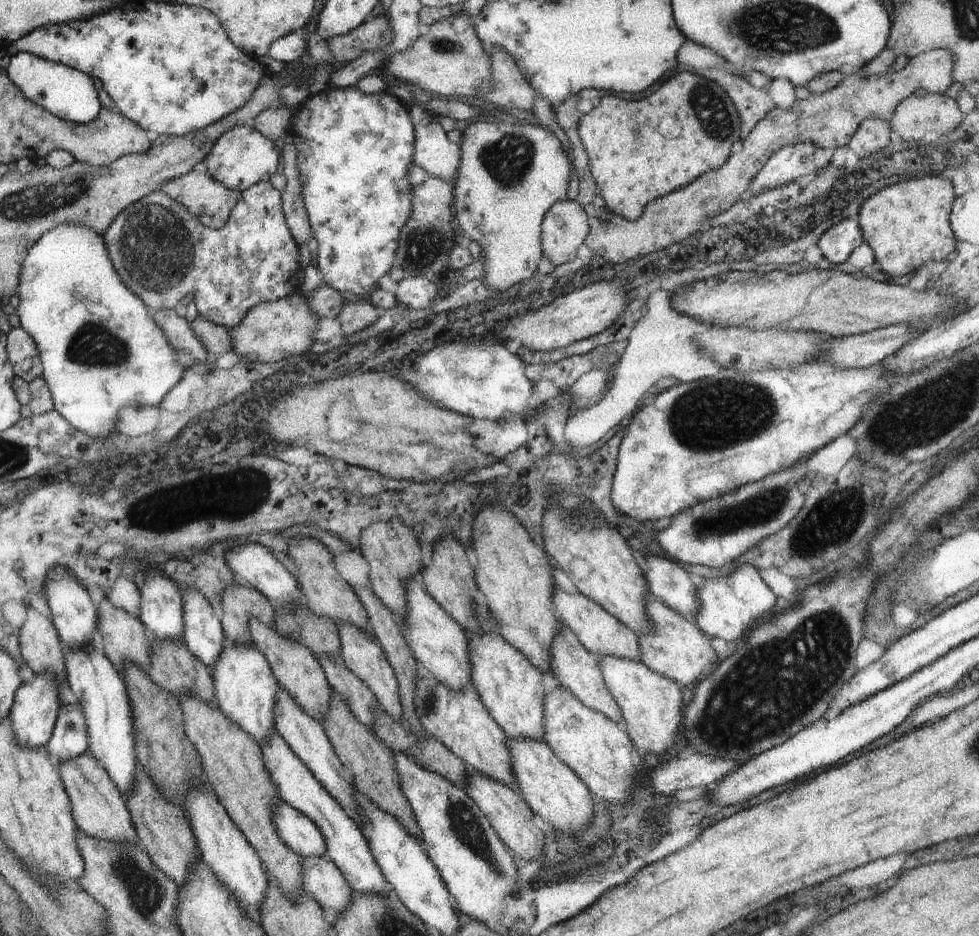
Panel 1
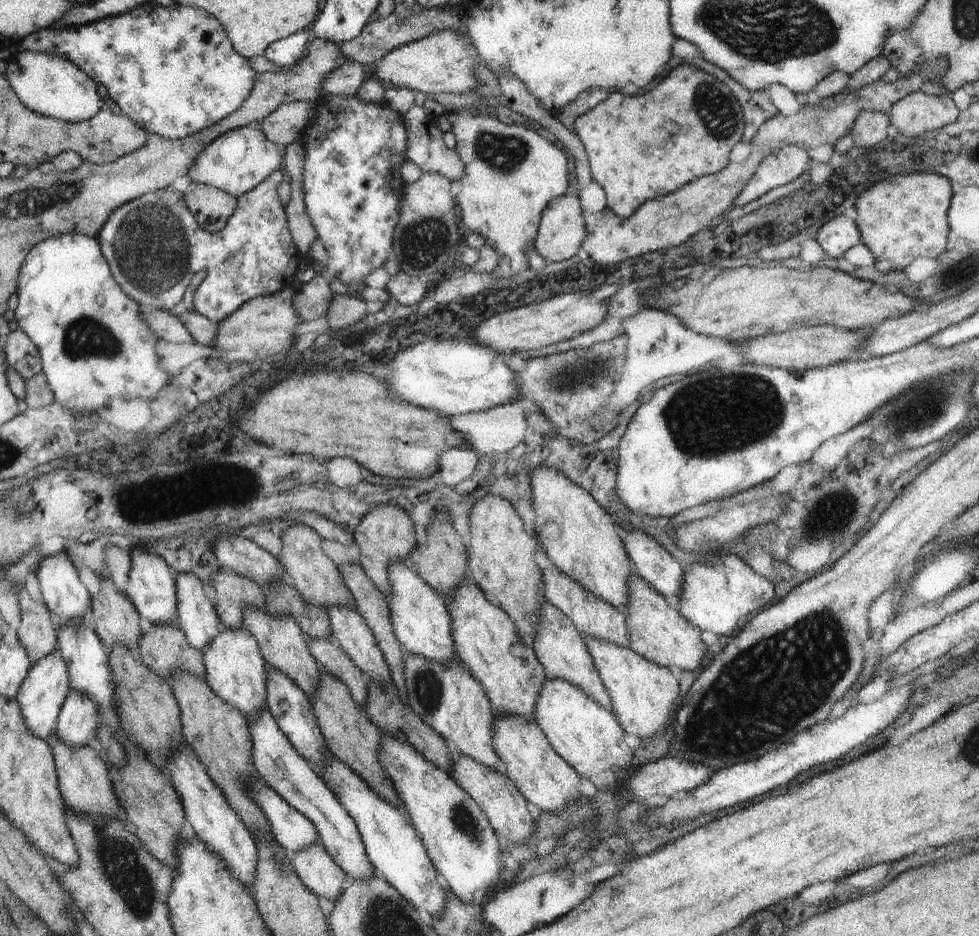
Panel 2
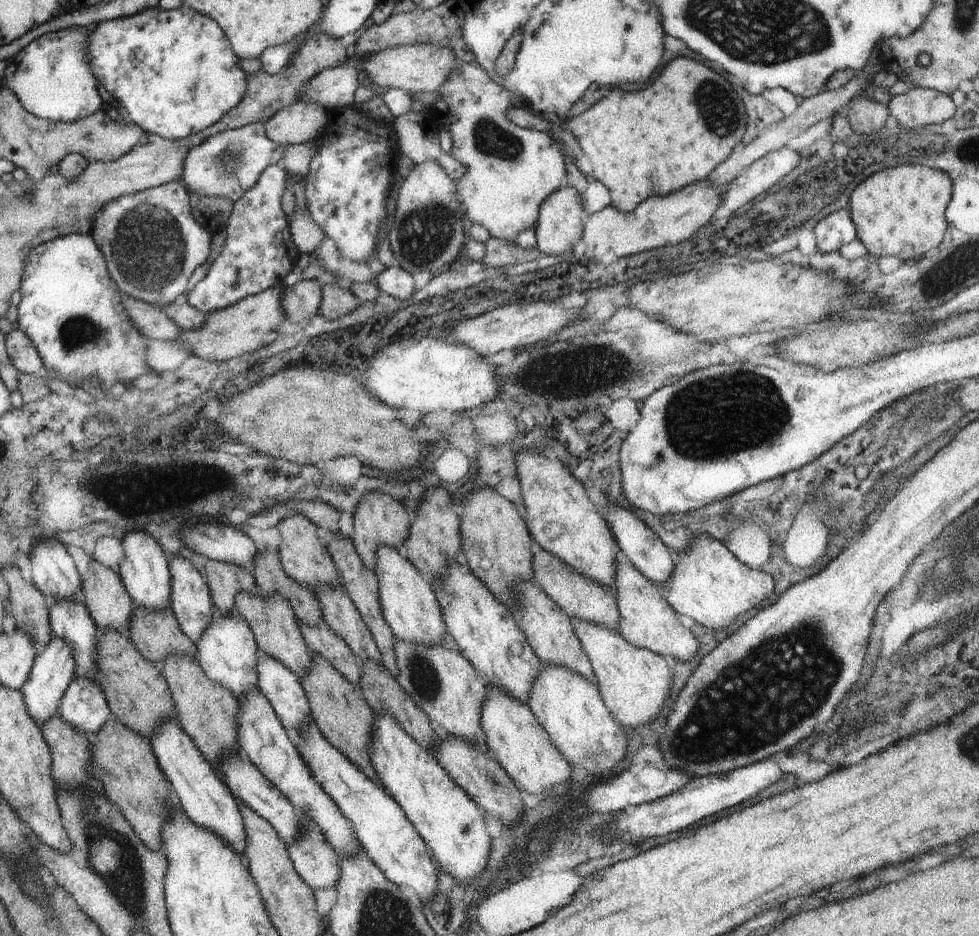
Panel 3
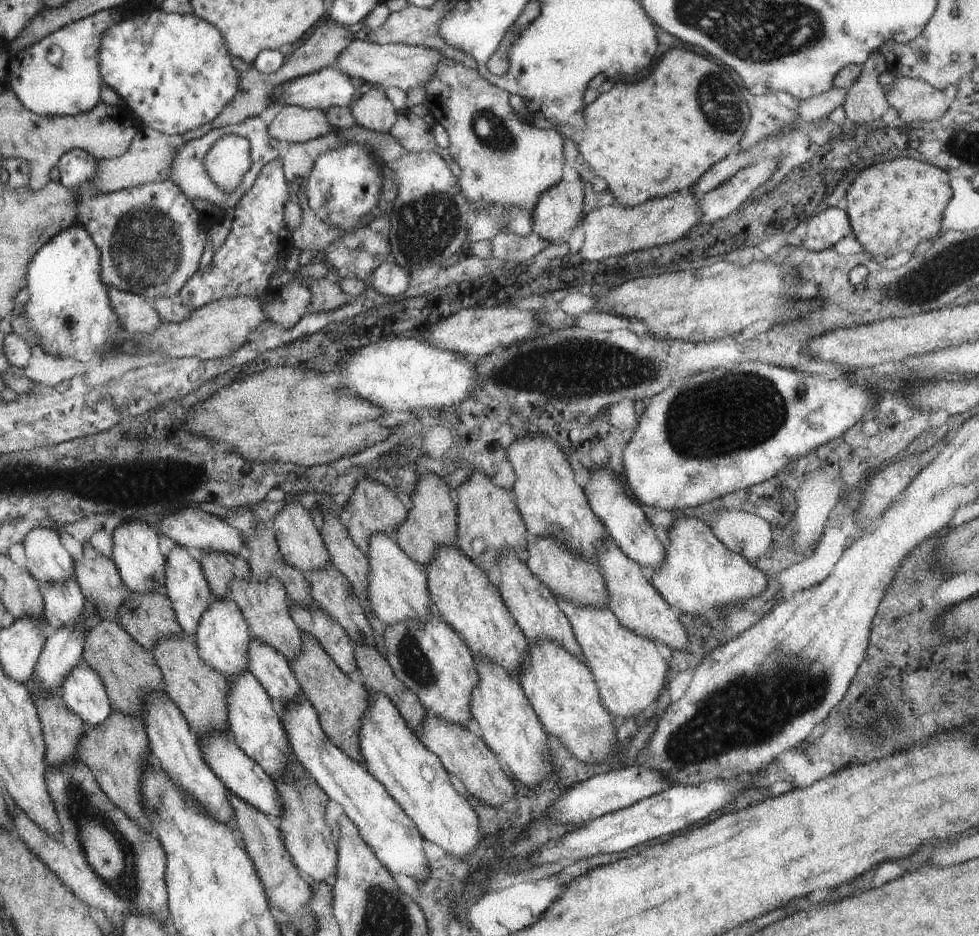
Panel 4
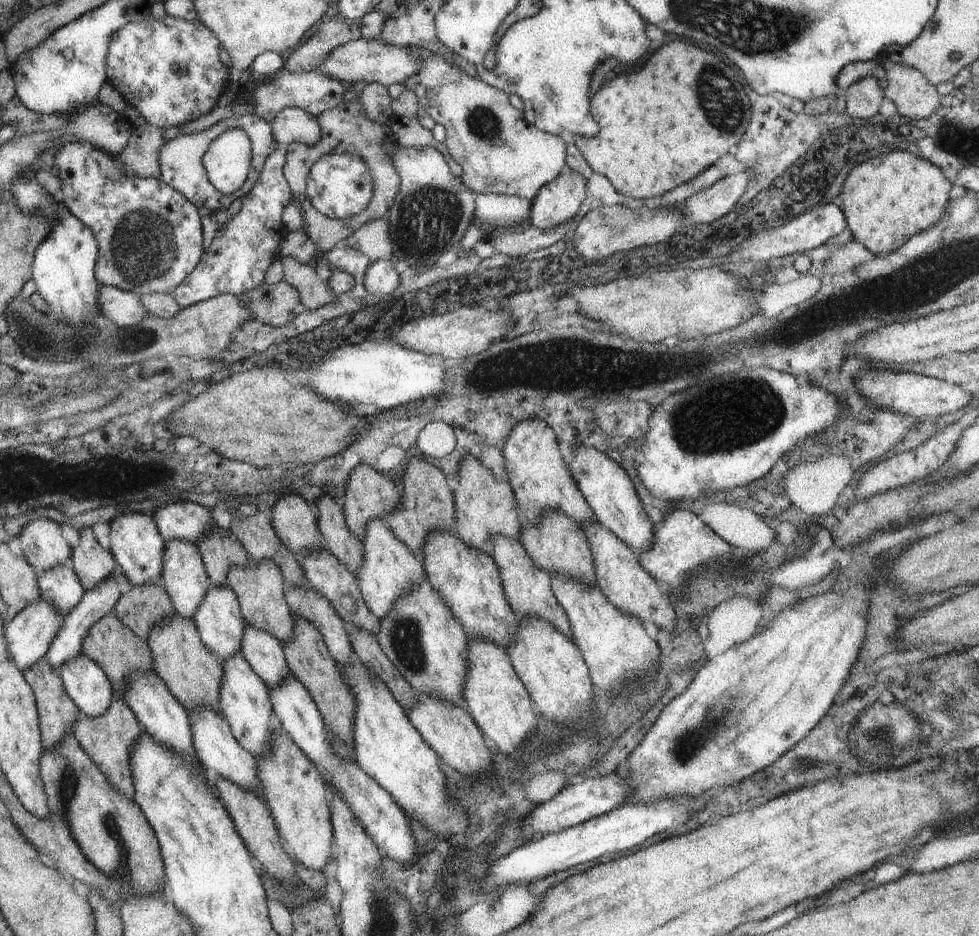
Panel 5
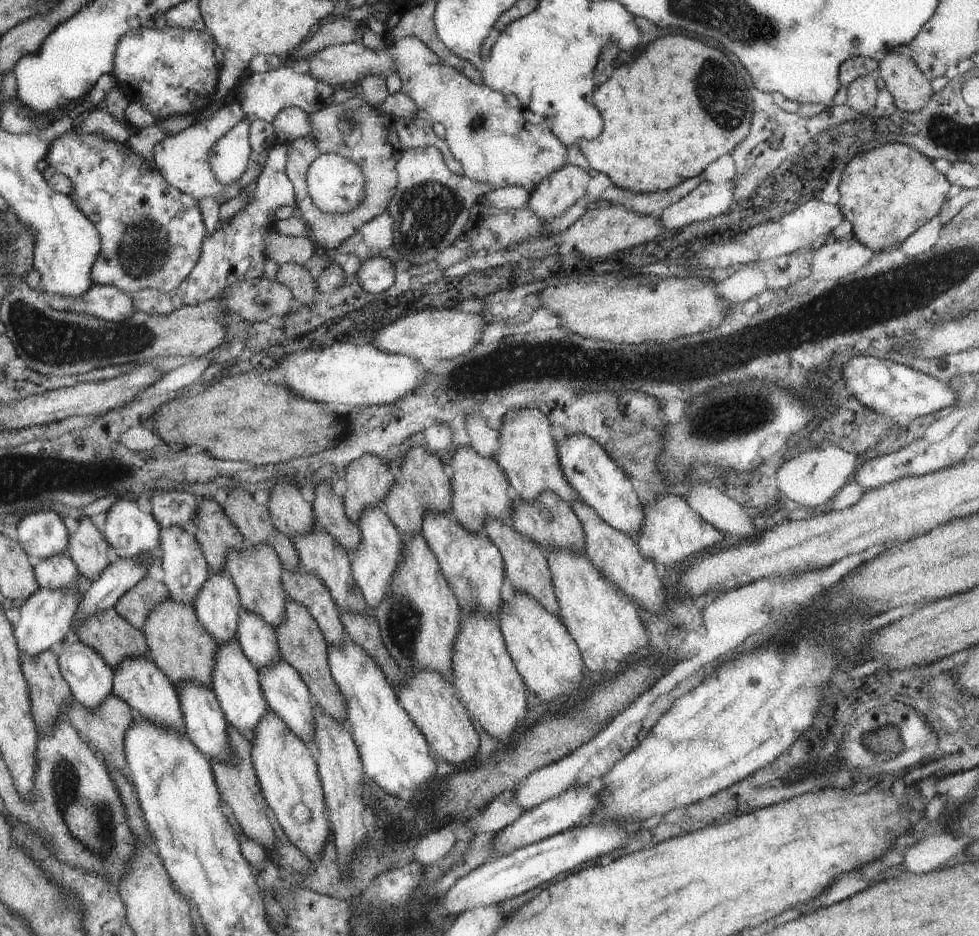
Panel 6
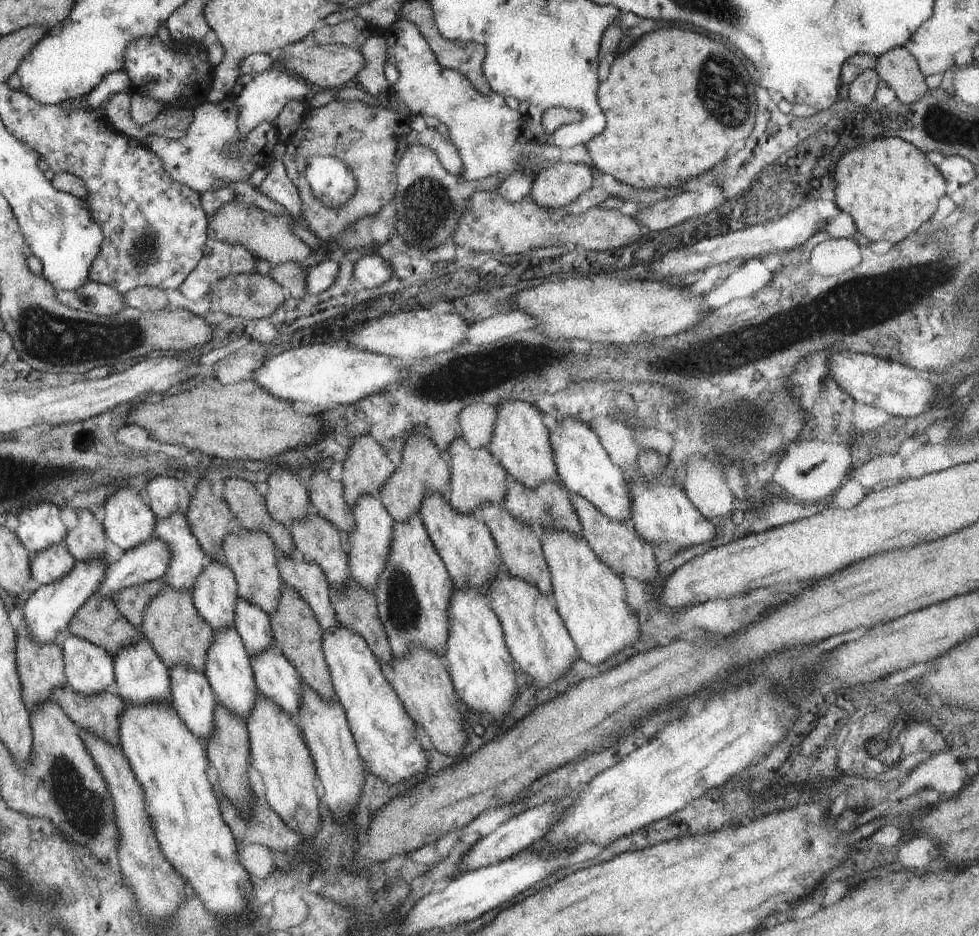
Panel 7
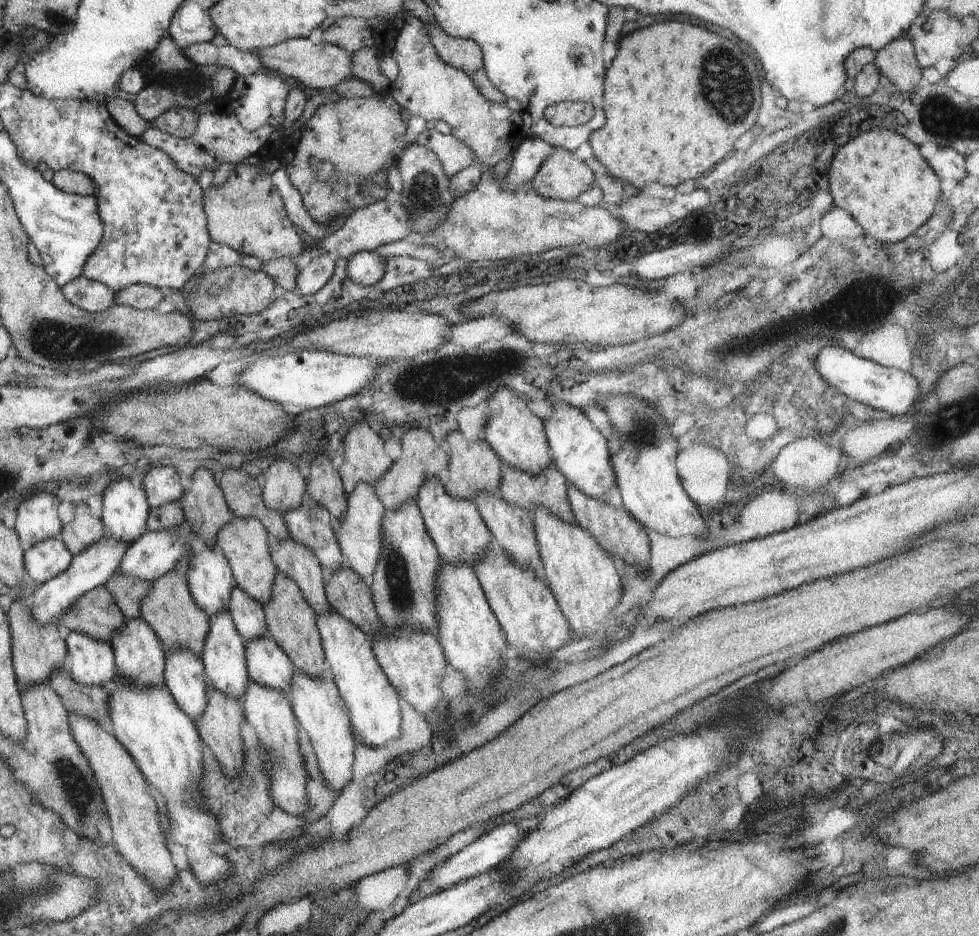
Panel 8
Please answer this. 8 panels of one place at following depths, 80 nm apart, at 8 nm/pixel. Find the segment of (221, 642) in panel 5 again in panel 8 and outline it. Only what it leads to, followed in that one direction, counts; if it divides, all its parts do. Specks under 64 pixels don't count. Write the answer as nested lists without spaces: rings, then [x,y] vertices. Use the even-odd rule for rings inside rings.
[[[198,544],[187,564],[187,579],[196,604],[208,616],[228,612],[228,603],[235,585],[229,562],[218,547]]]

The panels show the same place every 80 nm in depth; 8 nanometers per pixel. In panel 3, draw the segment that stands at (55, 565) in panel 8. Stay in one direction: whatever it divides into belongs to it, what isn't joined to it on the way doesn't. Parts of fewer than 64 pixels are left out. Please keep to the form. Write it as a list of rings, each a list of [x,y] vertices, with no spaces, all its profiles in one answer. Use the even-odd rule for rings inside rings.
[[[60,599],[48,607],[50,628],[56,637],[71,644],[76,677],[88,677],[97,684],[95,656],[97,655],[98,626],[88,614],[81,599]]]

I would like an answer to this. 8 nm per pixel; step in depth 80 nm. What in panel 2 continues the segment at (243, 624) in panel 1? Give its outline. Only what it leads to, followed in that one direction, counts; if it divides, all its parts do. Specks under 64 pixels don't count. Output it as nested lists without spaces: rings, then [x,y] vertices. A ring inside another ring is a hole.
[[[224,568],[213,572],[210,578],[210,585],[217,592],[218,601],[214,606],[224,626],[233,629],[242,627],[244,605],[266,610],[265,594],[252,579]]]

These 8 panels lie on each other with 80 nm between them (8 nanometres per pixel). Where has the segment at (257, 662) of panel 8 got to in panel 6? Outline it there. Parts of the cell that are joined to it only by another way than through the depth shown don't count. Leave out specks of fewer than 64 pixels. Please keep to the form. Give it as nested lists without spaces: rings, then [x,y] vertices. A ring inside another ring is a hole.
[[[284,660],[276,661],[270,666],[257,669],[257,671],[268,708],[280,716],[286,726],[308,746],[314,732],[313,706],[316,705],[309,688],[304,684],[294,667]]]

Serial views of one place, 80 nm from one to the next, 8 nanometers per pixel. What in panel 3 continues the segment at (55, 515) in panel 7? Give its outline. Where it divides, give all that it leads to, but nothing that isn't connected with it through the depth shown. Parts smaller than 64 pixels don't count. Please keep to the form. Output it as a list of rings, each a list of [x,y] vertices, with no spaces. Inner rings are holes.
[[[59,541],[36,542],[30,552],[32,581],[42,592],[48,607],[57,600],[75,599],[80,596],[81,578],[72,556]]]

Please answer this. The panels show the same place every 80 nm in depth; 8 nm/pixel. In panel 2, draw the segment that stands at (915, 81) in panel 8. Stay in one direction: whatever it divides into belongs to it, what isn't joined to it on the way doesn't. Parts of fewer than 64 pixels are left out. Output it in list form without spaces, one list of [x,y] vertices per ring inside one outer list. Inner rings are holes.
[[[918,90],[897,100],[890,109],[891,124],[904,136],[920,136],[952,124],[960,110],[952,96],[926,94]]]

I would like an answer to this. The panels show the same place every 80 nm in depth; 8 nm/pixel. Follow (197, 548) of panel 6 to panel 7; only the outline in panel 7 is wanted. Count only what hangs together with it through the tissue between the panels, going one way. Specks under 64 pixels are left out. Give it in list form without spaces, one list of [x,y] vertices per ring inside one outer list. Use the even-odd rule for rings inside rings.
[[[182,513],[157,518],[154,536],[162,539],[171,552],[171,561],[164,576],[175,590],[190,591],[209,558],[189,529]]]

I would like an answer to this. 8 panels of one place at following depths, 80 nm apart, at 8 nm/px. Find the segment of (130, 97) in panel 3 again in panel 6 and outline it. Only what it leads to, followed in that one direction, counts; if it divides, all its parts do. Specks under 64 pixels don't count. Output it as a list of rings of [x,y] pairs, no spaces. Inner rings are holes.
[[[167,25],[162,30],[156,27],[134,29],[118,42],[111,74],[128,100],[142,103],[156,120],[174,115],[197,115],[214,101],[221,69],[214,54],[215,46],[209,31],[187,31]]]

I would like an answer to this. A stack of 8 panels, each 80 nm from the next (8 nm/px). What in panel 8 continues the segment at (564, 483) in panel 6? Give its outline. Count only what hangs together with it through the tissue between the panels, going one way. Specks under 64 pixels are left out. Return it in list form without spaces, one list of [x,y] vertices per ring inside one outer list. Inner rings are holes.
[[[500,385],[487,396],[488,420],[483,424],[483,440],[501,458],[504,465],[519,468],[535,475],[553,461],[551,448],[547,441],[543,420],[532,413],[518,394],[507,386]]]

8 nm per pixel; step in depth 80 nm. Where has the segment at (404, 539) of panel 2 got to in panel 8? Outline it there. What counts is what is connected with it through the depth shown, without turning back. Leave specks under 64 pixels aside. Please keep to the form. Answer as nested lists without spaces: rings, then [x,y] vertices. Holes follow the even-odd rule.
[[[356,421],[343,436],[343,463],[338,468],[347,496],[358,483],[372,486],[393,463],[384,449],[384,440],[364,421]]]

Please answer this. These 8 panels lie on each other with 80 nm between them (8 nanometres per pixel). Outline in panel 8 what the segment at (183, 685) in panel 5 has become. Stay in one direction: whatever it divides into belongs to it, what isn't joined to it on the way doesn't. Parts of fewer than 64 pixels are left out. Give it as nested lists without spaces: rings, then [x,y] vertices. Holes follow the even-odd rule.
[[[174,568],[152,582],[147,595],[141,598],[141,617],[158,635],[165,652],[168,649],[185,648],[201,660],[204,639],[209,629],[209,616],[196,604],[186,579],[180,571]]]

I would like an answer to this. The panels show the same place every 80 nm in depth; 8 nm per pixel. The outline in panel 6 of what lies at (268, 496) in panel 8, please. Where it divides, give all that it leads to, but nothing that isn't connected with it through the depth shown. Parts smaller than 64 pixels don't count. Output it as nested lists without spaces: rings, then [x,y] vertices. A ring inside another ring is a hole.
[[[294,481],[276,483],[269,493],[269,505],[267,507],[269,508],[272,524],[283,535],[288,535],[292,540],[293,536],[307,533],[314,528],[313,524],[316,518],[313,514],[313,506],[304,500],[298,485]]]

